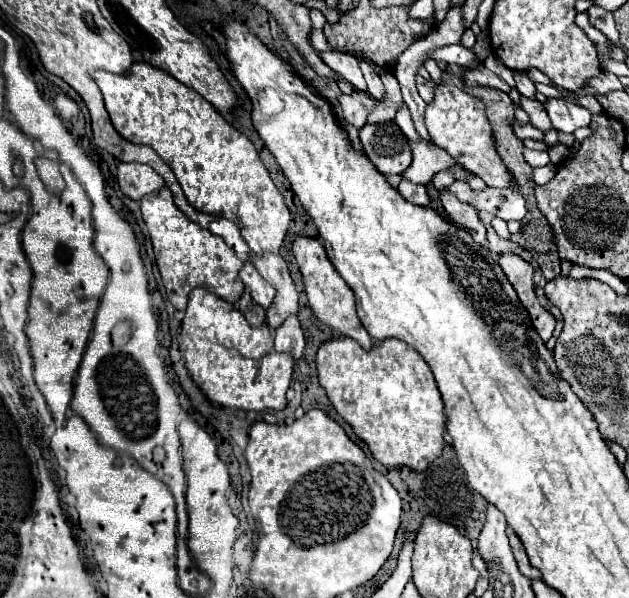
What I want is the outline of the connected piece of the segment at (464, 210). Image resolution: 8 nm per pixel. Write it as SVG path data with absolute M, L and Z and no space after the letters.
M442 194L440 200L442 200L442 206L444 206L446 214L450 216L450 220L456 222L462 228L468 228L472 232L474 240L478 244L484 244L484 240L486 240L486 228L480 222L476 210L472 206L468 206L466 202L460 202L454 194Z

